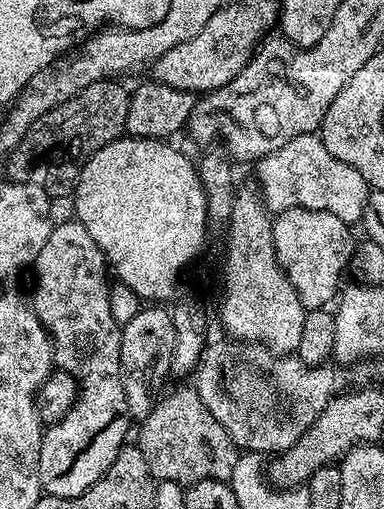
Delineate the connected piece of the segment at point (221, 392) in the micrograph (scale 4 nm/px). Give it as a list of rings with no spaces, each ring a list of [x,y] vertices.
[[[235,340],[213,341],[202,352],[194,371],[194,389],[210,408],[210,416],[226,428],[241,451],[256,451],[265,456],[275,456],[290,448],[318,420],[318,416],[330,404],[330,400],[345,389],[344,374],[339,365],[325,364],[308,367],[295,356],[277,356],[259,342],[237,342]]]

